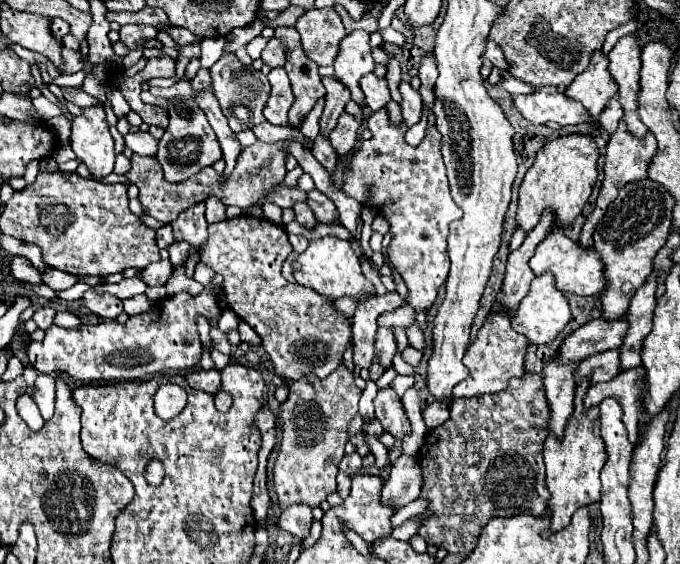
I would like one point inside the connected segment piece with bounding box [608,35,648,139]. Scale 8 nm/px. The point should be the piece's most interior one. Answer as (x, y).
(624, 59)

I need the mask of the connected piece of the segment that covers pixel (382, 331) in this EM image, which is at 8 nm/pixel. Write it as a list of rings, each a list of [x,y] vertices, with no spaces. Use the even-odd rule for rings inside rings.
[[[379,328],[375,341],[375,355],[382,367],[388,368],[392,365],[396,350],[397,342],[391,328]]]

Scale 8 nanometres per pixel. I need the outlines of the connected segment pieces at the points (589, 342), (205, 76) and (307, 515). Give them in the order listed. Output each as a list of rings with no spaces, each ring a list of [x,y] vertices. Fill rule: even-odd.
[[[592,319],[580,329],[566,335],[564,343],[558,349],[560,363],[576,363],[588,355],[618,349],[622,345],[622,335],[626,333],[626,321],[604,321]]]
[[[202,67],[202,69],[196,73],[196,77],[190,81],[190,85],[192,85],[192,89],[204,89],[204,87],[212,85],[212,79],[210,79],[210,71]]]
[[[294,505],[282,511],[276,527],[290,531],[292,535],[306,539],[310,535],[310,525],[312,525],[312,511],[308,505]]]

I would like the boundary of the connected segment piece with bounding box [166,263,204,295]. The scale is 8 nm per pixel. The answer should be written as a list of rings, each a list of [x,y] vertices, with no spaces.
[[[182,263],[182,267],[174,267],[174,273],[166,283],[168,295],[176,295],[178,291],[190,291],[190,295],[198,295],[198,291],[204,291],[204,285],[200,285],[194,277],[186,275],[186,263]]]

